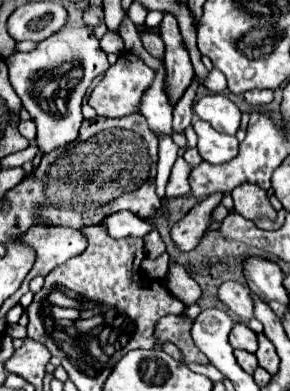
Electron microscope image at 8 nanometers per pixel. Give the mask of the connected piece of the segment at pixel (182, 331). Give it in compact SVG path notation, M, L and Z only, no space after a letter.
M163 316L157 324L155 324L155 350L161 350L161 346L165 342L175 344L181 350L183 356L183 364L189 362L205 362L203 352L193 344L191 338L191 324L193 318L183 316Z

